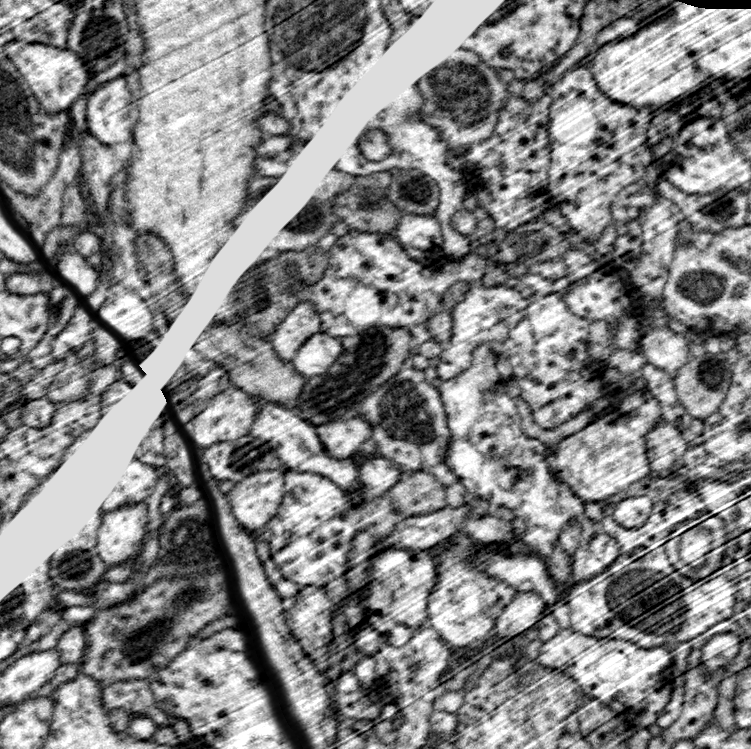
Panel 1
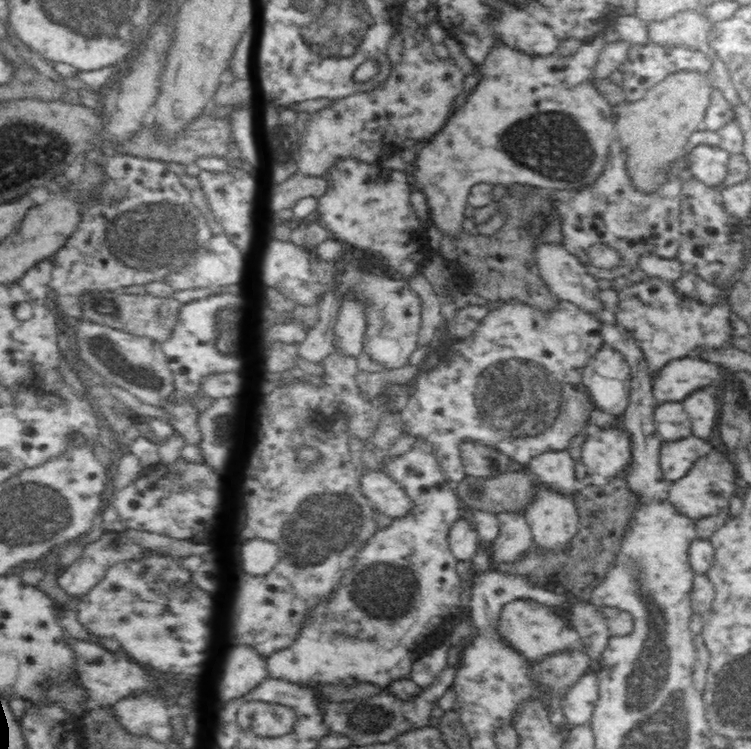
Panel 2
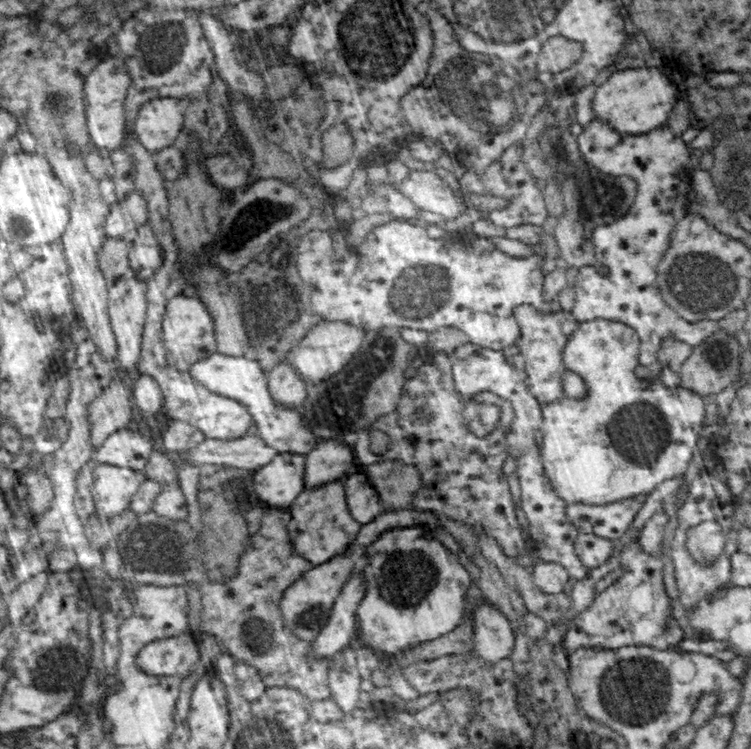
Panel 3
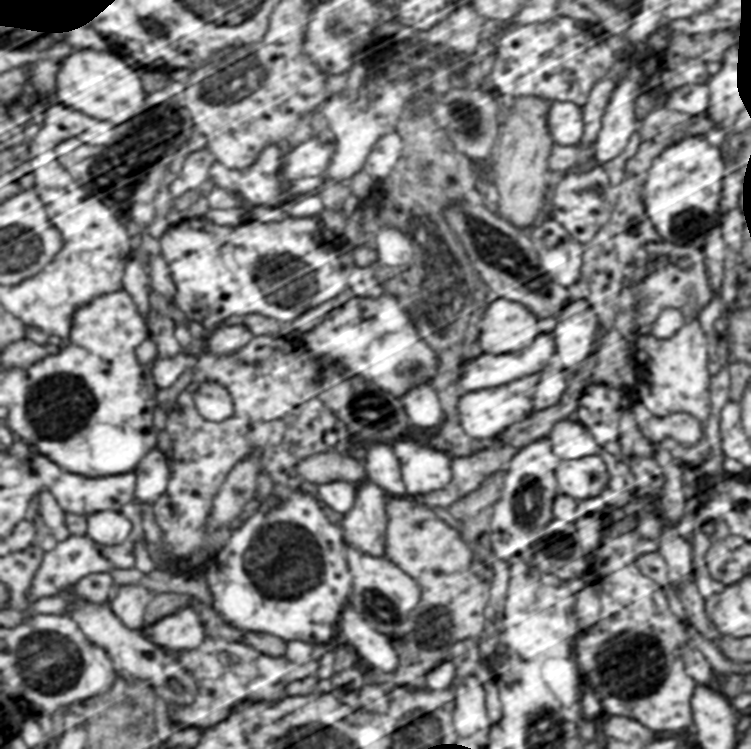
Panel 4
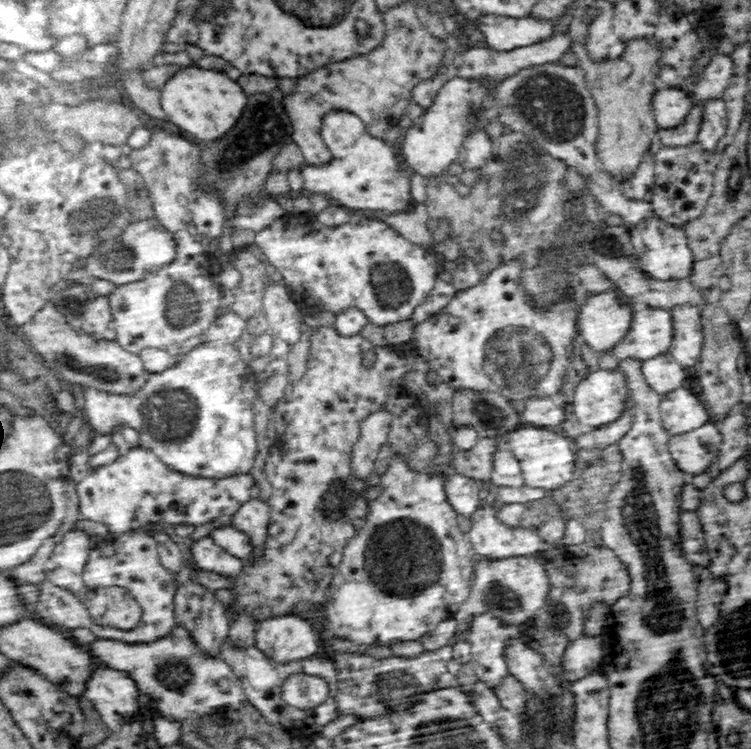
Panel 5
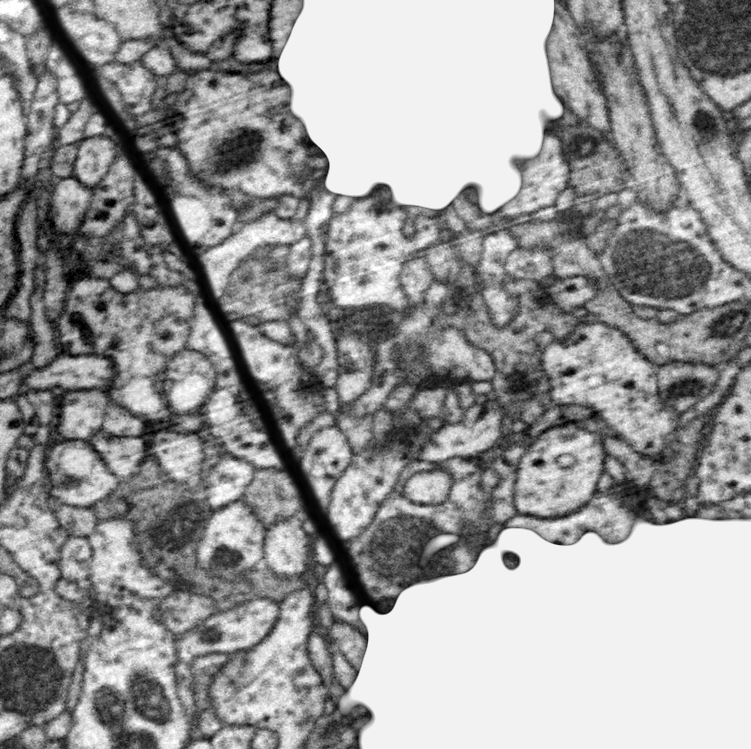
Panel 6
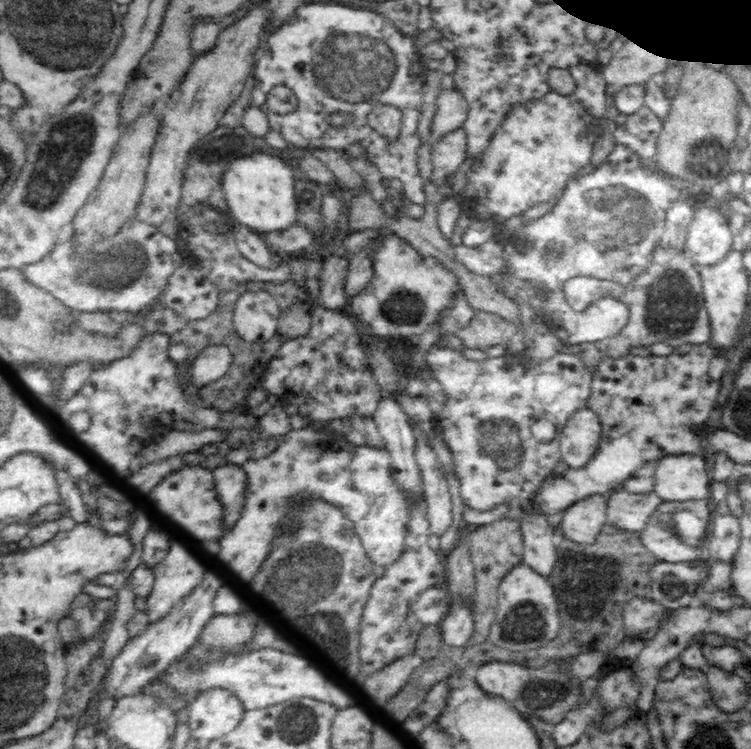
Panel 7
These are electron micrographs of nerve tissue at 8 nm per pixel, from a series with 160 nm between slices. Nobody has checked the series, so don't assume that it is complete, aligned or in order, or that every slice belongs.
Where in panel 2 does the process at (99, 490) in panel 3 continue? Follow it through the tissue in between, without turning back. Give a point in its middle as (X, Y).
(707, 489)

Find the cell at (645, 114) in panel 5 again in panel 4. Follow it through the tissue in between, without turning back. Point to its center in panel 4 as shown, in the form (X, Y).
(520, 173)

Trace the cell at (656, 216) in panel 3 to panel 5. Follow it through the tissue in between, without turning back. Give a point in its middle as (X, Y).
(163, 310)

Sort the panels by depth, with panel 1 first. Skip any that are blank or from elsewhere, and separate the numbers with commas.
1, 3, 4, 5, 2, 6, 7

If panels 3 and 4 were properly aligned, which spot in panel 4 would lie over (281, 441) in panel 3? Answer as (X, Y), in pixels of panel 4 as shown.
(413, 431)

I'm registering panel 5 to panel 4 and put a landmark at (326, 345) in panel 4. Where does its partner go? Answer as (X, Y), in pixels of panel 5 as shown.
(429, 339)

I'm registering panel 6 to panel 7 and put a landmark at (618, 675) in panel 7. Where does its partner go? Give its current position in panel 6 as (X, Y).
(118, 612)

